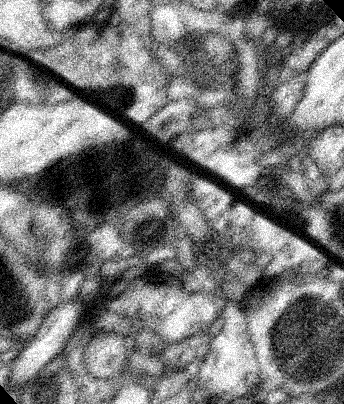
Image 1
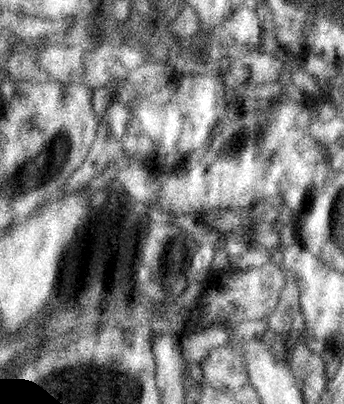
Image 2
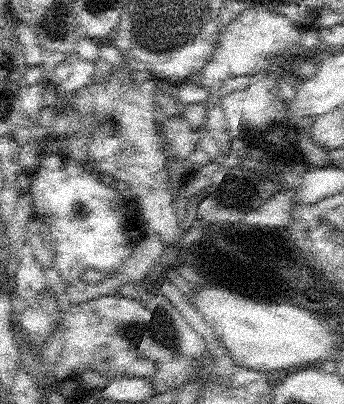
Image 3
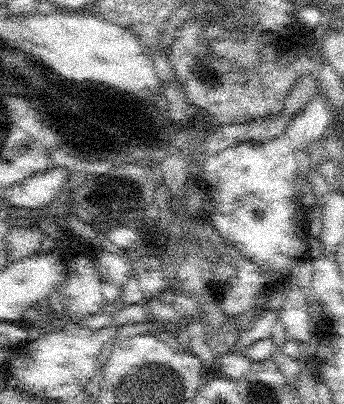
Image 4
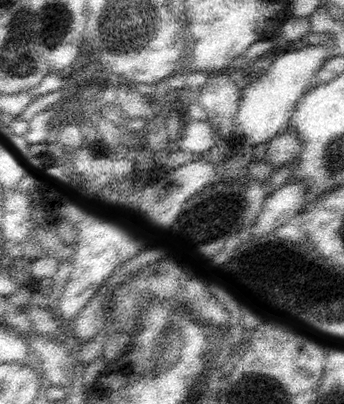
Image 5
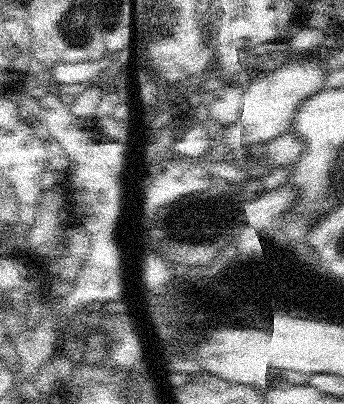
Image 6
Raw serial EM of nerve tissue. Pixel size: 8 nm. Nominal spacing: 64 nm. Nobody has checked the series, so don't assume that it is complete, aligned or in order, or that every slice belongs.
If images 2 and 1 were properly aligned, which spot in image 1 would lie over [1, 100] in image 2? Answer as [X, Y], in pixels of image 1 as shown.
[105, 24]

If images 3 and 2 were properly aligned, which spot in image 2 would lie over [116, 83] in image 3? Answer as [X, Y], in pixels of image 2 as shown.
[304, 165]

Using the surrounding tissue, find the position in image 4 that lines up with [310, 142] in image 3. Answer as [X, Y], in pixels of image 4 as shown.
[34, 238]

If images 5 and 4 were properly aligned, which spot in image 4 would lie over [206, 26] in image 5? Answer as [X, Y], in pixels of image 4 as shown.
[78, 370]

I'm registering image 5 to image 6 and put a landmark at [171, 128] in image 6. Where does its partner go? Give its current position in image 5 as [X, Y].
[171, 127]

